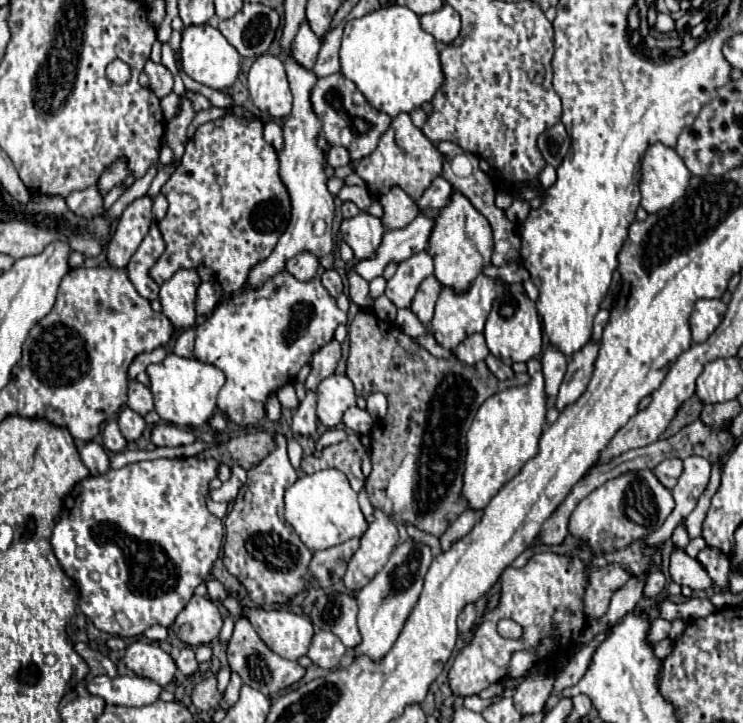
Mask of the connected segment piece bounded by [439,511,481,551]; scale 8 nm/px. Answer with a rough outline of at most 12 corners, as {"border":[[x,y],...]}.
{"border":[[463,511],[439,537],[441,551],[473,529],[481,511]]}

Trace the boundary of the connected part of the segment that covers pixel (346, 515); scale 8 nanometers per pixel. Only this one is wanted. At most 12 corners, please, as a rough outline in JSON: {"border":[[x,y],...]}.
{"border":[[339,469],[299,477],[285,519],[313,553],[369,527]]}

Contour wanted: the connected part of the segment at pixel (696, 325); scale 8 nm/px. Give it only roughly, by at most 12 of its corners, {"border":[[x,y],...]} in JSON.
{"border":[[721,299],[695,303],[689,325],[703,343],[723,321]]}

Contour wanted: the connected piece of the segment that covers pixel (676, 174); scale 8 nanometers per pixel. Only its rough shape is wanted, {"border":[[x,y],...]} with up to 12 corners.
{"border":[[675,149],[641,159],[641,207],[667,209],[685,195],[689,169]]}

